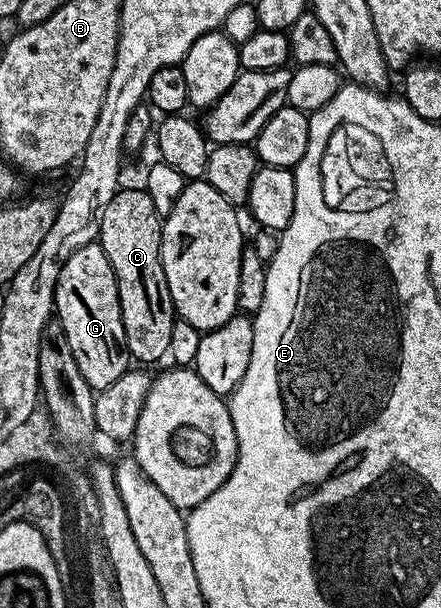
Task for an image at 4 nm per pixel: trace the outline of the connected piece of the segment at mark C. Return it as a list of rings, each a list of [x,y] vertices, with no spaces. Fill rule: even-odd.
[[[145,188],[119,189],[100,211],[98,222],[97,241],[108,256],[108,264],[112,264],[118,285],[126,352],[138,364],[158,362],[169,355],[168,343],[176,320],[174,301],[168,292],[168,280],[162,267],[162,224],[156,204],[152,204],[152,196],[148,196]]]

